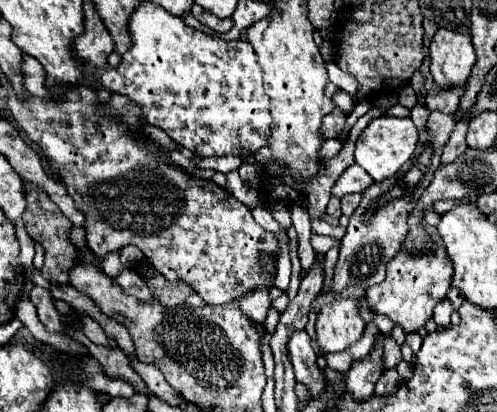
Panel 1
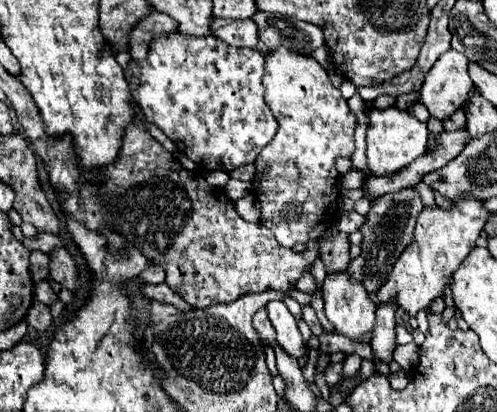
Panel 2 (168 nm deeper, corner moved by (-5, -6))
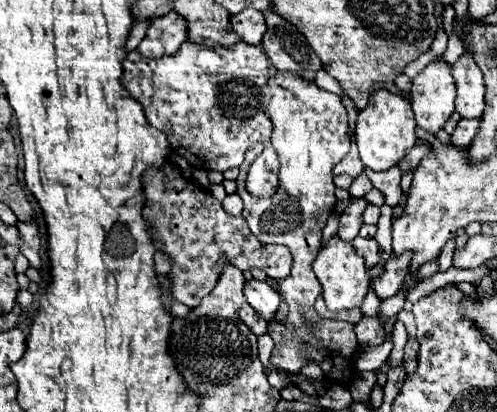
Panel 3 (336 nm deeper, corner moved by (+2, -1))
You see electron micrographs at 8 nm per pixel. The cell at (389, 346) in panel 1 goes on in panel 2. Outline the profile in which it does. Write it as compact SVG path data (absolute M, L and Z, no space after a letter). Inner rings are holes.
M407 343L407 345L399 345L395 351L393 351L393 359L405 369L413 369L417 363L419 363L419 347L415 343Z

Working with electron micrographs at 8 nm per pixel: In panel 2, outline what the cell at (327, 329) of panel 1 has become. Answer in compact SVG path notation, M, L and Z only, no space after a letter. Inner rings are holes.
M347 271L327 273L321 293L325 315L335 325L337 333L357 339L373 329L375 303L369 299L363 283L351 281Z

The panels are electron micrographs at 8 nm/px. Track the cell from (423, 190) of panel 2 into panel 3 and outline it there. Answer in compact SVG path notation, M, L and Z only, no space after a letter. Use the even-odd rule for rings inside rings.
M394 166L384 172L374 172L370 168L364 168L364 174L370 178L370 182L380 190L390 206L394 206L402 198L402 188L400 188L400 168Z

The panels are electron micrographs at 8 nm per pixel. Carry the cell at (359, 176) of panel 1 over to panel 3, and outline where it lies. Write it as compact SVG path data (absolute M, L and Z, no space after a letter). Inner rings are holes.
M460 120L458 126L456 126L456 130L452 132L448 144L456 146L456 148L466 148L472 142L478 124L480 124L480 120Z

